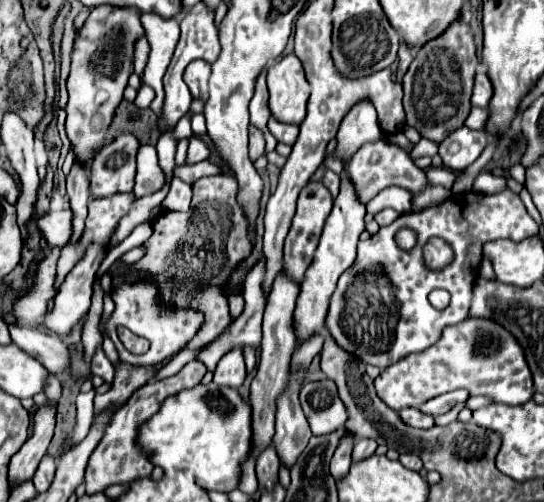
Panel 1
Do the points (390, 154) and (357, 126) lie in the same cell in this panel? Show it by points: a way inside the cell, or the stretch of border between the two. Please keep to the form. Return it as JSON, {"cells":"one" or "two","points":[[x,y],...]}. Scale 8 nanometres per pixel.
{"cells":"two","points":[[346,164],[364,144],[387,139]]}

